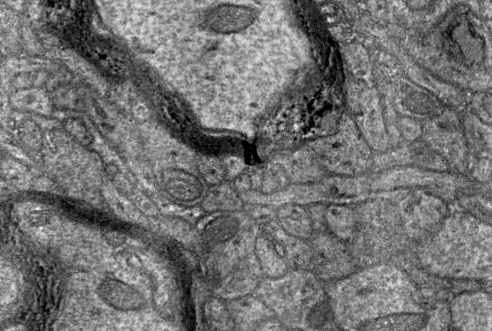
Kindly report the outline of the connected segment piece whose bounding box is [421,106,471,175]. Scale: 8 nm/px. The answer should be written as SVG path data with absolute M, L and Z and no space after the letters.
M446 106L440 115L421 122L421 140L445 158L450 171L469 175L471 157L460 112Z

